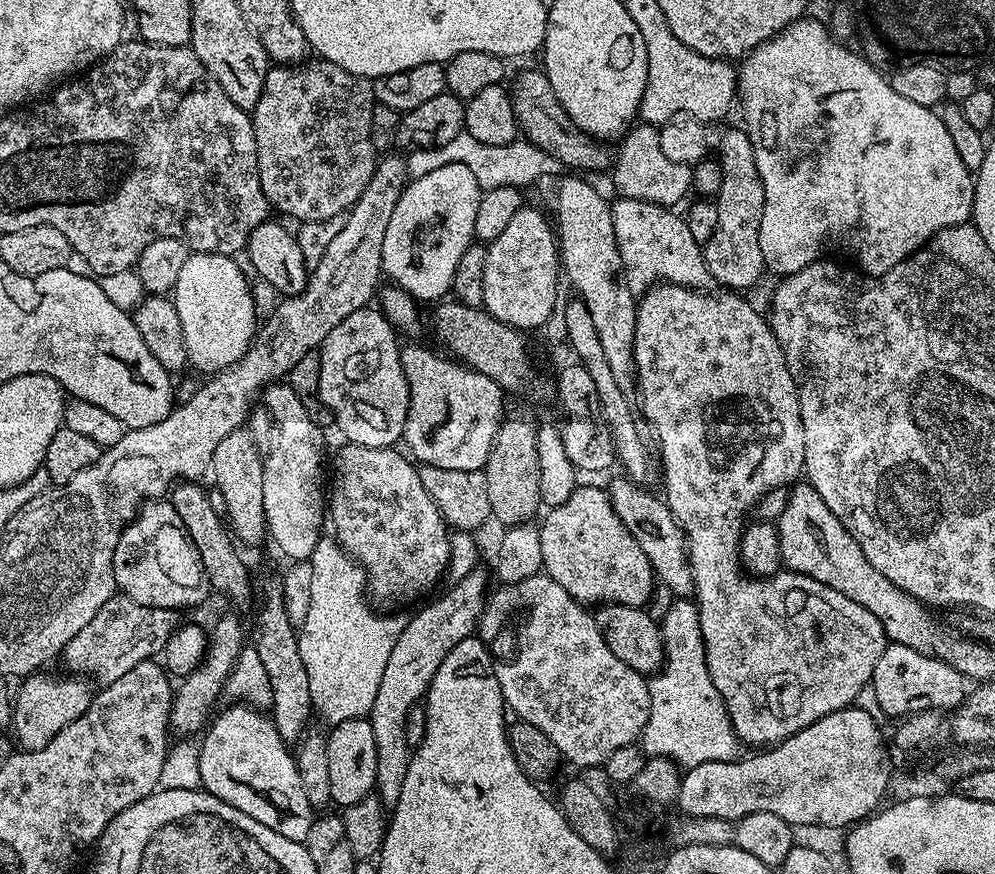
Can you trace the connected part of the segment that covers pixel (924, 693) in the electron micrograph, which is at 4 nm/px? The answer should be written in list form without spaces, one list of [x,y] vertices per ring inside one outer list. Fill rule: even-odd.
[[[889,643],[888,649],[874,666],[870,685],[878,696],[885,717],[903,718],[916,712],[936,712],[940,708],[957,709],[966,697],[966,677],[946,662],[933,656],[918,654],[910,646]]]

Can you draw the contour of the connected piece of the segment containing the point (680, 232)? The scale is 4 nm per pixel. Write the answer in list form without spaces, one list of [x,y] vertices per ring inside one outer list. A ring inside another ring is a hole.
[[[617,197],[610,210],[624,280],[633,295],[643,295],[659,282],[697,290],[706,290],[713,285],[703,247],[694,241],[685,217],[674,214],[676,212],[669,207],[634,198]]]

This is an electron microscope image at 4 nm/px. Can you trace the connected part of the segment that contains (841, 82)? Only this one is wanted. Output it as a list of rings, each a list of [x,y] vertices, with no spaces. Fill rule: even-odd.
[[[801,18],[786,26],[781,32],[762,42],[753,52],[743,57],[738,64],[738,108],[744,111],[742,127],[748,133],[754,162],[758,166],[758,174],[764,187],[764,209],[762,222],[758,230],[758,242],[762,250],[764,267],[769,273],[783,278],[802,270],[807,264],[821,259],[824,247],[832,243],[834,247],[849,248],[856,255],[859,271],[865,276],[884,276],[898,262],[912,256],[924,247],[933,236],[950,226],[969,223],[972,215],[972,203],[976,197],[976,186],[973,173],[962,162],[958,150],[954,150],[954,142],[950,139],[946,126],[939,115],[926,106],[918,106],[918,102],[910,102],[898,94],[890,83],[889,77],[870,61],[864,59],[859,51],[851,52],[843,48],[841,41],[830,31],[829,25],[820,20]]]

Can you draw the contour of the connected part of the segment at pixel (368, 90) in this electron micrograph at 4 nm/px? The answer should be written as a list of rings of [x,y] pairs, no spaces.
[[[312,58],[299,66],[269,67],[262,98],[258,98],[250,115],[262,194],[266,194],[275,211],[277,208],[282,215],[293,216],[296,222],[307,222],[329,220],[351,209],[372,181],[372,171],[376,169],[378,153],[370,138],[370,114],[375,103],[376,95],[369,77],[350,74],[350,70],[342,70],[329,60]]]

